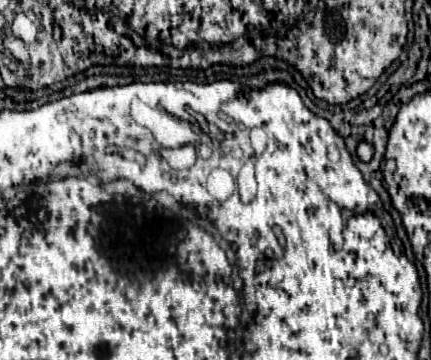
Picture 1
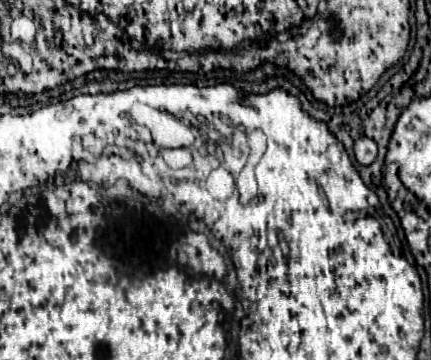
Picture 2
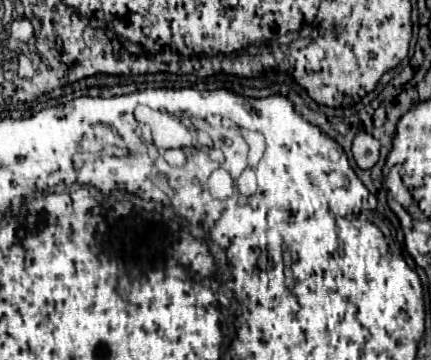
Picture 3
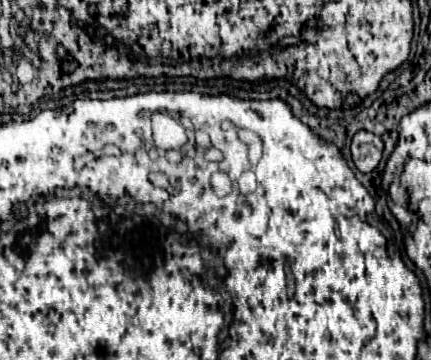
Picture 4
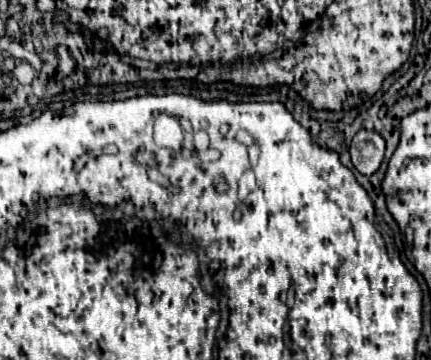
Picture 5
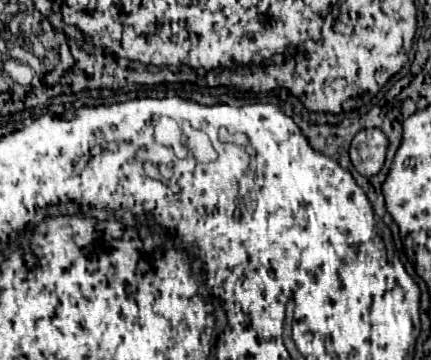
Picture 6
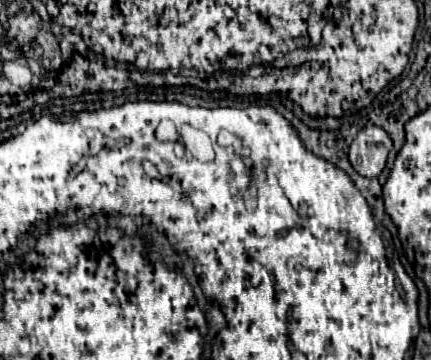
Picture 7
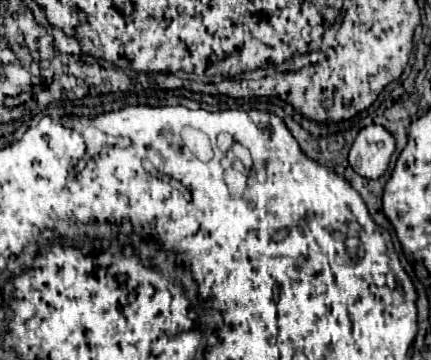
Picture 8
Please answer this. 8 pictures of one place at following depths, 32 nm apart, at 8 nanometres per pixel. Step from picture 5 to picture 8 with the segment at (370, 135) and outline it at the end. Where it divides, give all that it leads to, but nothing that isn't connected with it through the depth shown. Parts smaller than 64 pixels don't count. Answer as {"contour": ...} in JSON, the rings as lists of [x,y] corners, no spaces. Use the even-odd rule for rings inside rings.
{"contour":[[[366,126],[356,136],[348,160],[356,174],[364,178],[380,178],[386,172],[394,152],[396,140],[392,132],[384,126]]]}

